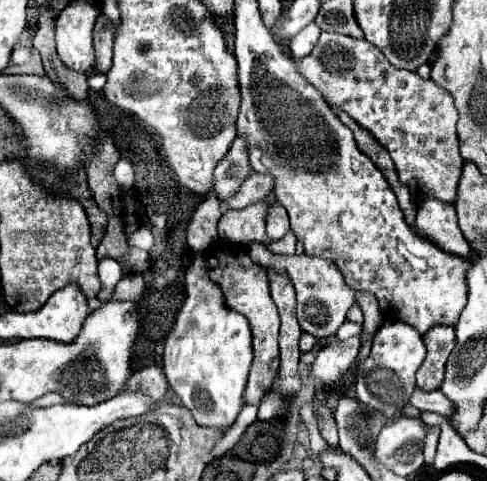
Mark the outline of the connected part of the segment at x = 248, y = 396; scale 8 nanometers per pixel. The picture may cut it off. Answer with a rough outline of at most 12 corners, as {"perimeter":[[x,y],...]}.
{"perimeter":[[213,243],[209,277],[253,331],[243,393],[259,405],[279,369],[279,315],[267,269],[245,247]]}

